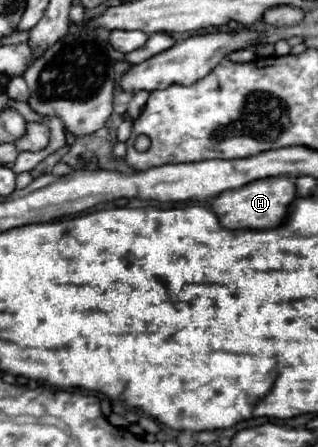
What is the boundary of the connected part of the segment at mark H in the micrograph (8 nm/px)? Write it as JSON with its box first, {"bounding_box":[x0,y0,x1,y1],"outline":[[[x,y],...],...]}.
{"bounding_box":[211,177,295,229],"outline":[[[267,177],[251,181],[239,189],[223,191],[211,203],[211,211],[217,215],[219,223],[229,229],[241,227],[273,227],[273,223],[281,223],[285,219],[287,205],[295,199],[295,185],[289,177]]]}

